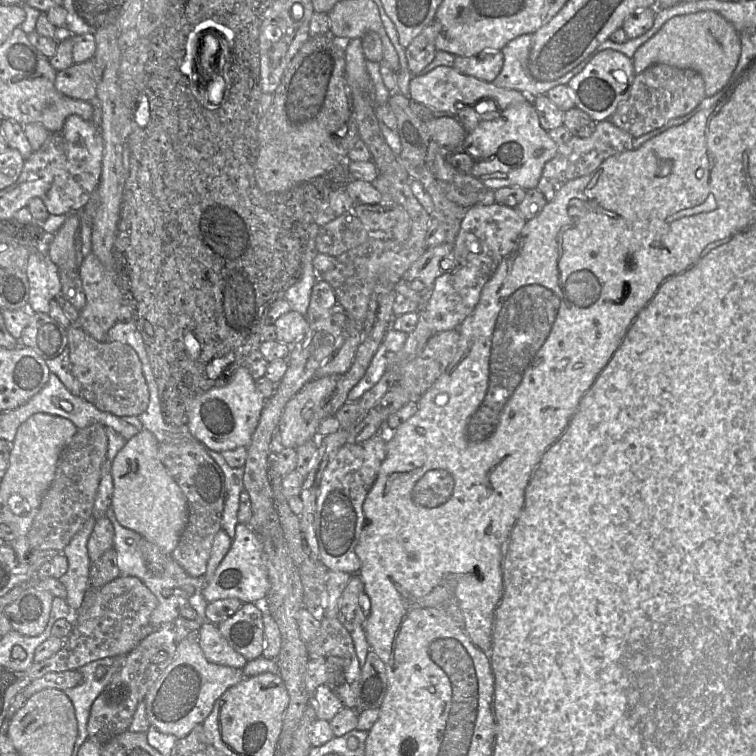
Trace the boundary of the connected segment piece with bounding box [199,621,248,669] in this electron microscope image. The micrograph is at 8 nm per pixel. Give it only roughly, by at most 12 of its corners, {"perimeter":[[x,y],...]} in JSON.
{"perimeter":[[203,622],[199,645],[209,662],[243,669],[218,624]]}

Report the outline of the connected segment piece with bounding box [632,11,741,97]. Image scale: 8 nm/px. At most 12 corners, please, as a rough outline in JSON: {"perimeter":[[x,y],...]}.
{"perimeter":[[702,11],[666,21],[636,50],[694,70],[706,97],[728,85],[740,54],[733,24]]}

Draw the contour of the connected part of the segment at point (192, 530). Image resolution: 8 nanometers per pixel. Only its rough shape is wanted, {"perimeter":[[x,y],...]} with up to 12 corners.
{"perimeter":[[195,438],[159,443],[188,521],[171,556],[204,576],[222,528],[224,473]]}

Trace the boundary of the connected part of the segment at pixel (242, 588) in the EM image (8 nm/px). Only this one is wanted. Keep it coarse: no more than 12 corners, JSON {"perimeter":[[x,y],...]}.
{"perimeter":[[236,526],[202,589],[210,603],[262,603],[270,590],[260,538]]}

